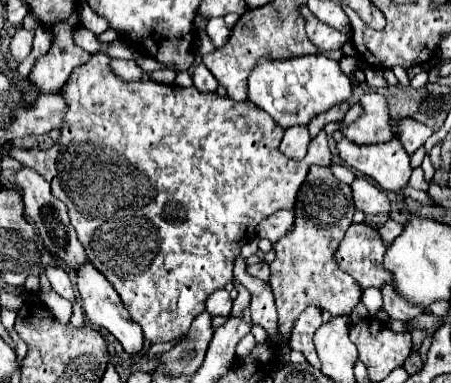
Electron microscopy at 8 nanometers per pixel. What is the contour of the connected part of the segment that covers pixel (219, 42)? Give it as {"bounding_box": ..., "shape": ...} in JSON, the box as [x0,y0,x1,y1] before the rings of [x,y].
{"bounding_box":[206,18,230,48],"shape":[[[210,18],[206,24],[206,32],[208,32],[208,36],[216,48],[224,46],[226,40],[230,38],[230,30],[224,24],[224,18]]]}

